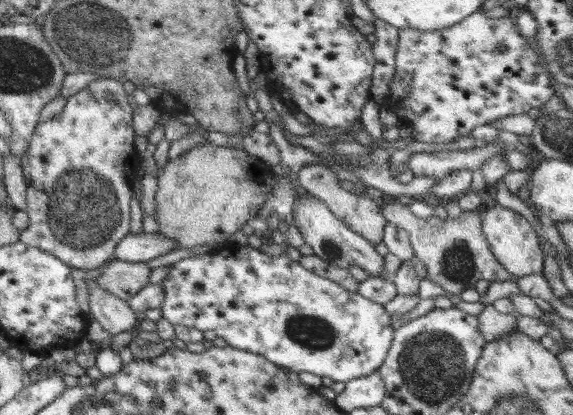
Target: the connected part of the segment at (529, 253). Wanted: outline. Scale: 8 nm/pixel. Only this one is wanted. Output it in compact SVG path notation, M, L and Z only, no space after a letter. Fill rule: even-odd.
M496 204L491 208L483 208L482 233L486 237L488 249L496 257L498 263L514 276L540 274L544 265L544 252L540 246L538 235L534 228L522 215L516 211Z

